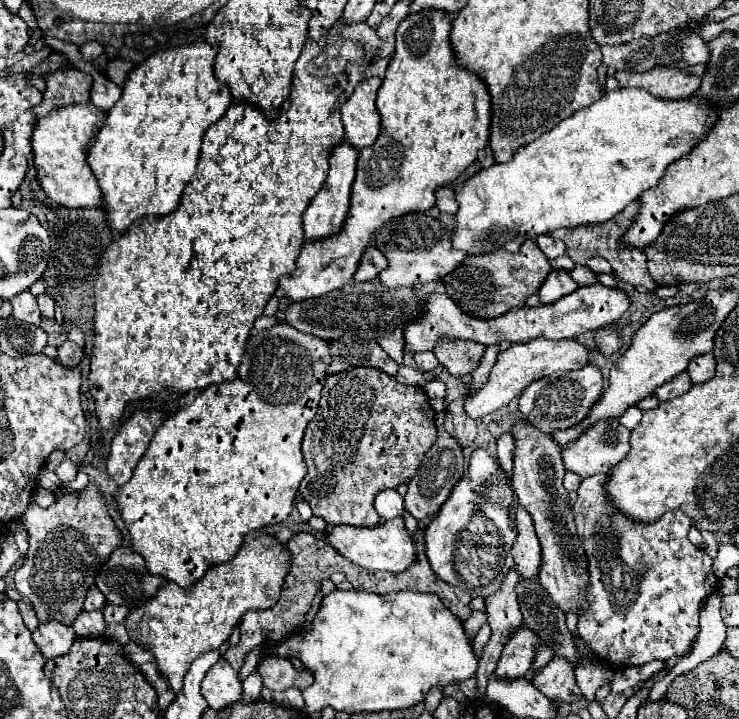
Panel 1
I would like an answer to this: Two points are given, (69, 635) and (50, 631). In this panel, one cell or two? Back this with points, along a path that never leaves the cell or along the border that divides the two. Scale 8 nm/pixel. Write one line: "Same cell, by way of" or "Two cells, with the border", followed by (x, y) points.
Same cell, by way of (63, 642)

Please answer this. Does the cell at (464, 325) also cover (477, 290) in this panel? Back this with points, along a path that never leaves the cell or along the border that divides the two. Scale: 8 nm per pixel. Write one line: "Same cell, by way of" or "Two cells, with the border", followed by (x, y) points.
Two cells, with the border (446, 293), (465, 314), (475, 318), (496, 318), (515, 308), (524, 308), (526, 305)

